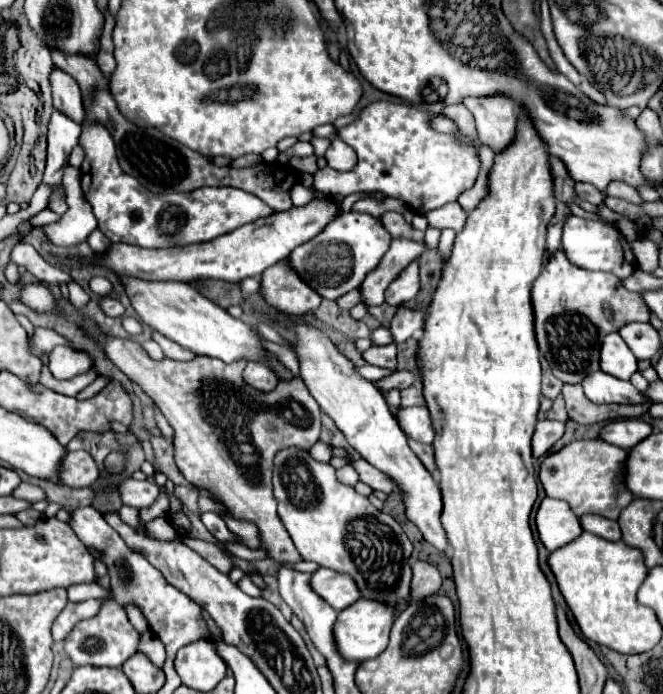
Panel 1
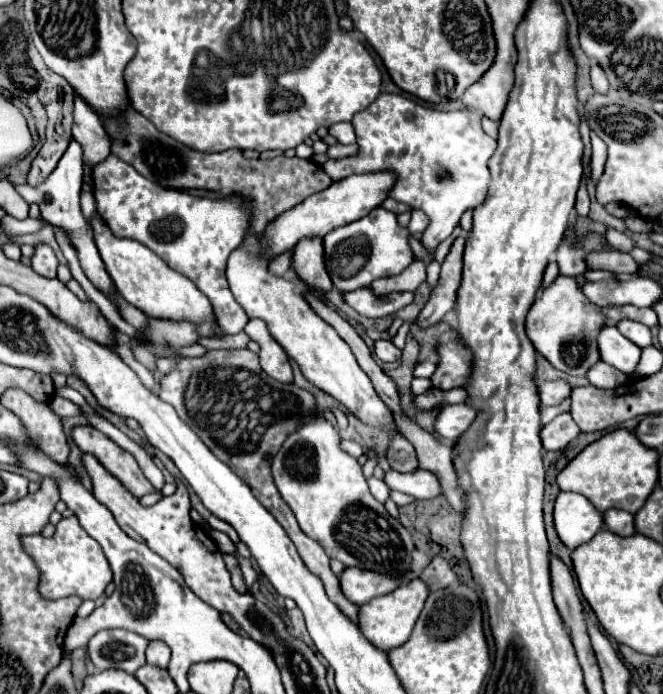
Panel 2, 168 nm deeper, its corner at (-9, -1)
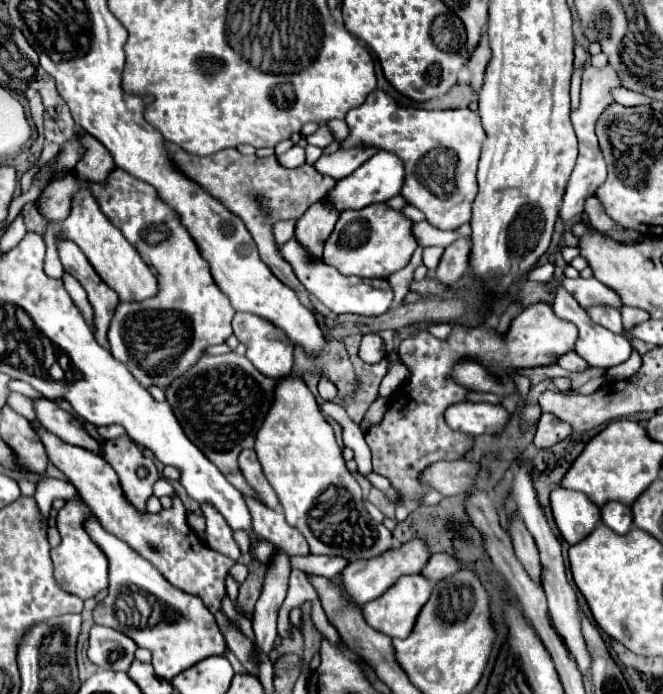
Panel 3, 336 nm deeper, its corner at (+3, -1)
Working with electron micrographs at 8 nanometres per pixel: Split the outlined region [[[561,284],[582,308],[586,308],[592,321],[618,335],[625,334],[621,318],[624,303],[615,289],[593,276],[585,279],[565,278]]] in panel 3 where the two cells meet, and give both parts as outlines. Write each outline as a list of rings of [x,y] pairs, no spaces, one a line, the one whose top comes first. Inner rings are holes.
[[[596,277],[565,278],[561,284],[566,292],[574,296],[582,308],[595,308],[595,306],[601,305],[621,310],[624,306],[620,294],[616,293],[615,289],[608,287],[603,281],[598,281]]]
[[[597,305],[595,308],[586,308],[586,311],[591,316],[592,321],[598,325],[602,325],[602,327],[618,335],[625,334],[626,331],[621,318],[621,310]]]

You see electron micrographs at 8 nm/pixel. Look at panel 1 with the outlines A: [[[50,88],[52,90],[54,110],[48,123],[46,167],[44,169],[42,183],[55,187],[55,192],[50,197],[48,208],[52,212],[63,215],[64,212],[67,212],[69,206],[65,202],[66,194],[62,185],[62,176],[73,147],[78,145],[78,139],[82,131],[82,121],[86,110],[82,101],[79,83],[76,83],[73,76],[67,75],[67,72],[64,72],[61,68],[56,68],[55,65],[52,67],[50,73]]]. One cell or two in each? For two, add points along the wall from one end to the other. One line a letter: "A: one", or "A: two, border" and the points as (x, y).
A: two, border (54, 109), (58, 109), (76, 122), (81, 123)

